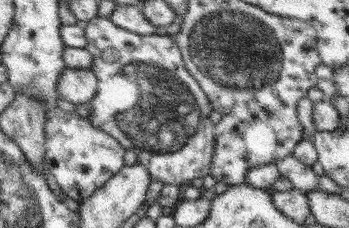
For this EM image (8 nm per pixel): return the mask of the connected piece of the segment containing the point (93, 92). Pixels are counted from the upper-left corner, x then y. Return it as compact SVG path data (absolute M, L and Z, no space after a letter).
M68 67L60 77L60 96L75 105L98 99L99 76L92 69Z

